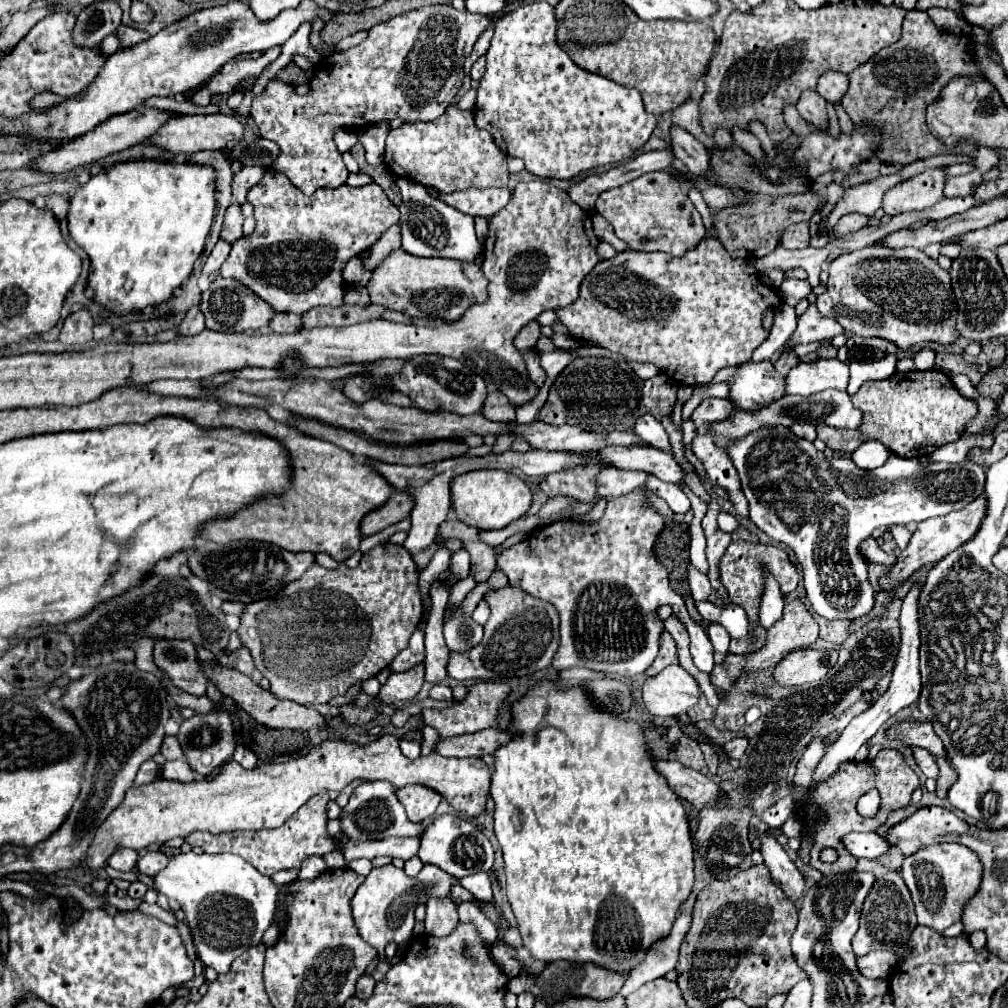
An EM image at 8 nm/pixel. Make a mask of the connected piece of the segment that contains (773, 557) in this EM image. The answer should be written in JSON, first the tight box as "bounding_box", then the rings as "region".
{"bounding_box":[720,540,798,632],"region":[[[738,540],[738,542],[732,542],[732,544],[728,546],[726,554],[724,554],[722,560],[720,560],[720,578],[722,578],[722,584],[724,584],[726,590],[728,590],[730,602],[740,604],[740,606],[748,612],[748,618],[750,618],[750,632],[754,630],[754,622],[756,622],[756,618],[758,618],[758,608],[760,608],[762,592],[764,592],[762,570],[760,570],[762,566],[768,566],[768,568],[772,570],[772,574],[776,576],[776,580],[778,580],[778,584],[780,584],[780,588],[782,588],[782,594],[788,594],[788,592],[796,590],[796,586],[798,586],[798,572],[796,572],[796,566],[790,562],[788,554],[786,554],[782,548]]]}

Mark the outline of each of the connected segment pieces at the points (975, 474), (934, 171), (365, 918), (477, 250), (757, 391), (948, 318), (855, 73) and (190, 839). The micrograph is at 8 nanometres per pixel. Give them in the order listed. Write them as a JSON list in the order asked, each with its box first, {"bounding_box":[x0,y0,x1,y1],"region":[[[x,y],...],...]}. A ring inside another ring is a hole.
[{"bounding_box":[714,426,986,620],"region":[[[784,426],[758,430],[736,442],[728,442],[728,438],[714,438],[714,444],[728,450],[740,474],[742,492],[750,504],[750,520],[774,542],[782,542],[794,550],[802,566],[806,598],[810,600],[814,612],[824,620],[856,620],[874,608],[876,592],[868,580],[870,562],[860,554],[860,544],[868,540],[876,528],[890,524],[916,524],[932,516],[946,516],[948,512],[960,510],[968,502],[974,502],[976,496],[984,492],[986,482],[986,470],[974,462],[936,462],[922,470],[914,458],[900,458],[896,454],[892,454],[884,466],[866,472],[856,468],[850,458],[824,458],[824,454],[818,452],[812,442],[796,438],[796,434]],[[826,518],[830,518],[830,546],[824,546],[822,552],[820,530]]]},{"bounding_box":[884,166,946,216],"region":[[[946,166],[928,168],[914,178],[896,184],[884,194],[884,212],[896,216],[900,212],[923,210],[932,207],[944,198],[944,182],[946,182]]]},{"bounding_box":[352,864,456,952],"region":[[[394,864],[382,866],[382,868],[372,868],[372,872],[366,876],[362,886],[356,890],[352,898],[352,912],[354,912],[354,922],[360,932],[360,936],[372,944],[378,952],[384,952],[384,946],[388,942],[406,942],[412,938],[412,928],[414,928],[414,910],[418,904],[424,904],[428,896],[448,896],[452,886],[456,886],[456,878],[450,874],[444,874],[438,866],[424,864],[424,868],[418,872],[418,876],[408,876],[404,874],[402,868],[396,868]]]},{"bounding_box":[394,178,482,262],"region":[[[394,178],[402,194],[402,248],[414,256],[440,256],[440,258],[454,258],[462,262],[474,262],[482,254],[482,246],[474,232],[474,218],[432,198],[430,192],[404,178]]]},{"bounding_box":[728,360,784,408],"region":[[[770,360],[742,364],[728,382],[730,400],[736,402],[738,408],[754,408],[784,396],[784,376],[774,370]]]},{"bounding_box":[816,244,960,352],"region":[[[870,244],[840,254],[830,262],[828,288],[816,298],[816,308],[822,316],[838,320],[846,332],[864,338],[884,338],[904,352],[930,342],[948,348],[960,340],[950,274],[938,266],[936,258],[916,248],[888,250],[886,246]]]},{"bounding_box":[842,10,980,164],"region":[[[912,10],[906,14],[904,24],[902,24],[902,36],[898,42],[894,42],[892,46],[880,50],[878,54],[874,54],[868,62],[864,62],[864,66],[858,66],[856,70],[852,70],[852,74],[848,74],[850,86],[848,92],[842,98],[842,106],[848,112],[848,116],[852,118],[854,124],[864,124],[864,122],[872,122],[876,126],[880,126],[884,130],[884,140],[882,146],[876,154],[878,160],[888,162],[888,164],[910,164],[916,160],[924,160],[936,154],[972,154],[976,150],[976,146],[970,146],[968,142],[956,146],[956,148],[948,148],[942,142],[938,142],[938,138],[934,138],[924,122],[924,112],[926,106],[932,104],[936,100],[936,96],[940,94],[940,90],[958,74],[978,74],[980,68],[974,64],[970,52],[968,52],[968,44],[970,38],[968,36],[956,36],[956,34],[948,34],[942,32],[934,26],[934,22],[930,20],[930,16],[926,12],[918,12]]]},{"bounding_box":[186,794,330,876],"region":[[[318,794],[318,796],[310,798],[304,806],[300,806],[300,810],[296,810],[296,814],[292,814],[292,818],[288,822],[284,822],[284,826],[280,826],[276,830],[260,830],[260,832],[234,830],[228,834],[192,832],[190,836],[186,836],[186,842],[190,846],[198,846],[206,854],[224,854],[224,852],[238,854],[246,862],[256,866],[256,870],[260,870],[260,874],[268,874],[268,876],[272,876],[278,870],[300,868],[304,858],[314,856],[314,854],[322,856],[328,852],[328,832],[326,832],[328,800],[330,800],[328,794]]]}]

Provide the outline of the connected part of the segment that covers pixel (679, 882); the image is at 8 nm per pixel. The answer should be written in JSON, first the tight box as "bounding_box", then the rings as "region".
{"bounding_box":[490,682,694,972],"region":[[[544,682],[538,688],[530,690],[522,700],[512,704],[512,730],[520,736],[514,736],[506,746],[494,752],[494,774],[490,796],[494,800],[494,830],[504,854],[504,872],[506,872],[506,896],[516,916],[518,930],[522,934],[524,946],[530,950],[534,960],[546,964],[556,960],[570,960],[576,964],[596,964],[612,972],[630,972],[640,962],[642,956],[662,938],[668,936],[672,924],[678,916],[678,908],[690,896],[694,884],[694,848],[690,838],[690,828],[686,812],[676,798],[676,792],[656,774],[652,754],[648,750],[642,728],[618,716],[602,714],[592,708],[590,696],[582,688],[556,688],[552,682]]]}

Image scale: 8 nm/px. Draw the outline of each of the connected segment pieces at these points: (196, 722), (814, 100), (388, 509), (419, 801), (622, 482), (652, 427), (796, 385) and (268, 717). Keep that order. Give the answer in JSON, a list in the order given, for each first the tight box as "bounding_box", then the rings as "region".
[{"bounding_box":[178,712,234,776],"region":[[[210,712],[210,714],[194,714],[190,720],[184,720],[178,732],[178,742],[182,746],[182,752],[192,766],[196,774],[210,776],[214,770],[218,770],[224,762],[232,758],[234,752],[234,730],[232,730],[232,718],[228,712]]]},{"bounding_box":[796,90,828,128],"region":[[[808,90],[800,96],[798,104],[796,104],[800,116],[810,122],[816,124],[818,128],[826,128],[828,126],[828,114],[826,114],[826,100],[816,92],[816,90]]]},{"bounding_box":[360,492,414,536],"region":[[[394,492],[390,496],[390,500],[386,502],[386,506],[370,512],[368,516],[364,516],[364,524],[360,526],[362,528],[362,536],[370,536],[370,534],[376,534],[404,518],[410,516],[412,512],[412,506],[414,506],[414,498],[408,494],[408,492]]]},{"bounding_box":[396,786,442,822],"region":[[[424,786],[398,788],[396,796],[402,802],[402,806],[412,822],[422,822],[422,820],[430,818],[442,800],[442,796],[438,792],[434,792],[432,788],[424,788]]]},{"bounding_box":[598,468,648,498],"region":[[[604,468],[598,474],[598,494],[604,498],[618,498],[624,494],[630,494],[632,490],[646,484],[648,472],[638,470],[616,470],[616,468]]]},{"bounding_box":[634,414,670,450],"region":[[[644,414],[644,418],[640,418],[640,422],[636,422],[634,432],[636,432],[644,442],[648,442],[650,446],[660,448],[660,450],[670,450],[668,434],[664,432],[660,420],[652,418],[652,414]]]},{"bounding_box":[786,358,848,396],"region":[[[838,358],[800,362],[786,374],[786,394],[812,396],[828,388],[846,390],[848,376],[848,366]]]},{"bounding_box":[202,666,324,730],"region":[[[202,666],[204,674],[208,678],[212,678],[216,682],[216,686],[220,688],[220,692],[224,696],[230,696],[236,700],[236,704],[246,710],[256,722],[266,724],[270,728],[290,728],[290,730],[310,730],[310,728],[322,728],[324,726],[324,718],[308,706],[300,706],[296,702],[284,702],[274,698],[268,690],[262,690],[258,684],[254,684],[248,676],[240,674],[238,670],[230,670],[230,668],[222,668],[222,666]]]}]

